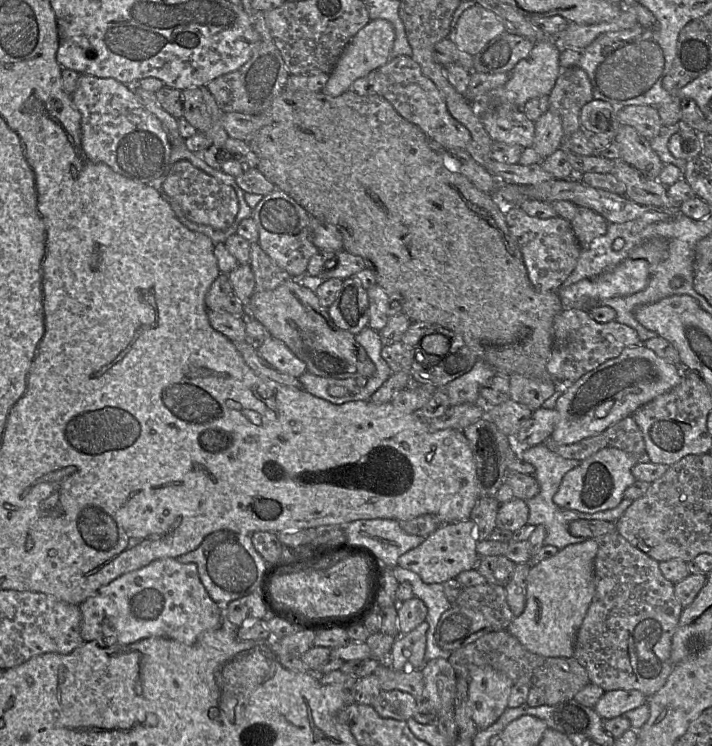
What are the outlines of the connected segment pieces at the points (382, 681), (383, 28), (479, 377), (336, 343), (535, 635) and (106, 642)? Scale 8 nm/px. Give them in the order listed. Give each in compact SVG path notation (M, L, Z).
M381 663L373 672L381 691L400 690L411 694L418 702L425 700L425 681L421 669L396 671Z
M384 19L370 20L347 44L332 72L328 74L328 80L322 91L330 96L341 95L351 89L355 80L378 70L391 58L394 39L395 30L389 21Z
M478 359L473 368L462 376L449 382L445 391L450 406L460 404L481 404L480 387L496 375L495 369L487 362Z
M291 278L273 290L255 291L247 304L247 316L259 321L269 335L282 341L300 360L306 364L308 372L326 378L356 379L371 377L375 365L365 349L357 342L355 335L339 328L331 319L327 308L323 307L313 290L302 285L298 279Z
M587 539L584 542L566 546L554 556L530 568L527 576L525 609L506 628L528 651L546 657L572 657L574 655L577 631L595 594L594 560L597 551L597 541Z
M175 558L159 559L121 575L100 587L95 595L88 597L79 607L82 613L82 639L96 642L100 646L128 645L151 637L164 637L193 644L202 633L224 624L223 607L207 593L200 581L197 566L194 563L180 563Z

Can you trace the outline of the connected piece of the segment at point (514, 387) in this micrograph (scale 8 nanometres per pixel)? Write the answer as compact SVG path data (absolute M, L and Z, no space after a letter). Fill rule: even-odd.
M511 374L508 380L510 399L527 406L531 411L541 408L556 390L556 384L553 382L528 378L521 374Z

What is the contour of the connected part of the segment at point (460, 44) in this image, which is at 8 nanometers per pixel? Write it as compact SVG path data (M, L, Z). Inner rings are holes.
M476 3L460 15L448 38L450 38L460 50L474 56L486 43L505 31L505 25L495 13Z

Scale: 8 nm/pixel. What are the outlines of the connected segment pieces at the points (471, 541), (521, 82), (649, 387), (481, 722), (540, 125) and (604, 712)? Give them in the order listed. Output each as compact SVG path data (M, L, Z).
M470 520L443 523L416 548L401 555L398 565L420 576L427 584L444 583L465 570L476 569L480 556L476 551L476 524Z
M553 40L538 42L530 54L519 61L510 73L510 79L505 85L507 95L516 106L522 110L523 106L533 98L549 96L562 67L559 63L560 47Z
M639 344L626 347L621 354L584 374L572 384L564 384L564 391L556 402L559 421L550 439L560 445L569 445L595 436L623 418L631 416L638 408L652 401L682 381L682 366L675 366Z
M490 666L471 668L468 681L468 701L471 717L479 730L498 720L508 708L513 682Z
M549 109L535 124L533 147L542 159L561 148L564 141L562 121L557 112Z
M613 690L605 692L593 708L600 717L607 720L639 708L647 699L638 690Z

